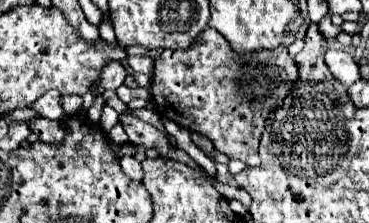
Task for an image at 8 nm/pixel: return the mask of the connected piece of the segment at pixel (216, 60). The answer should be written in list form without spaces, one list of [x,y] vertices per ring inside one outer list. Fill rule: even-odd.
[[[212,28],[204,30],[196,42],[186,52],[164,50],[156,58],[154,76],[152,76],[152,102],[158,106],[158,112],[168,120],[174,120],[180,128],[198,132],[214,142],[218,152],[224,152],[230,158],[238,158],[248,166],[258,166],[258,142],[266,128],[266,120],[284,104],[284,98],[292,92],[292,86],[298,78],[296,60],[288,54],[286,46],[280,50],[256,50],[256,54],[232,54],[224,36]]]

